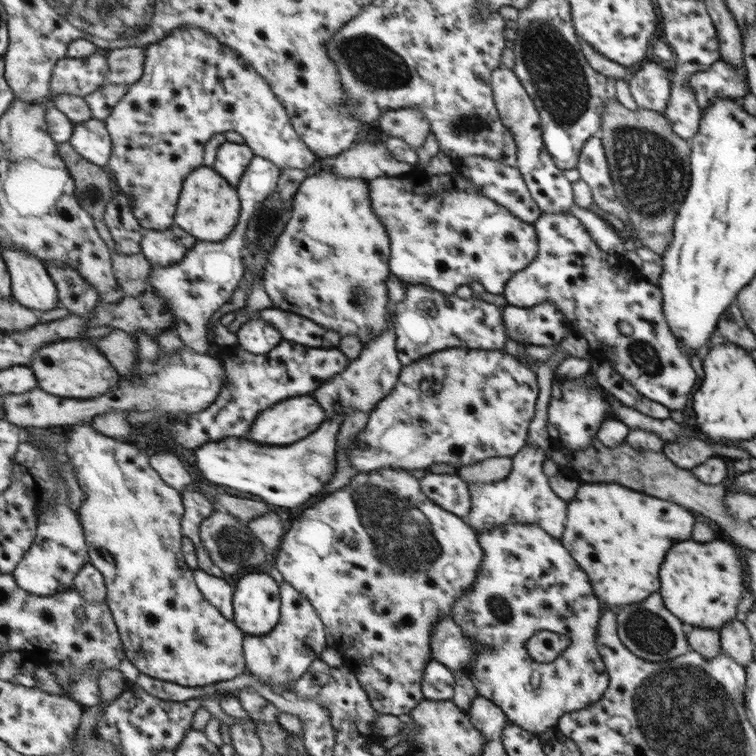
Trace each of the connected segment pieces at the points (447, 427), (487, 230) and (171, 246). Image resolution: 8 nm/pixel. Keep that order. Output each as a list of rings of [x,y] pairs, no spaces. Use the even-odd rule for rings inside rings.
[[[446,348],[403,366],[392,392],[369,412],[365,430],[348,450],[352,465],[366,473],[383,468],[424,470],[432,464],[475,465],[488,458],[513,457],[526,444],[538,384],[534,370],[504,350]]]
[[[454,170],[448,174],[441,174],[438,176],[421,176],[422,180],[419,181],[409,175],[400,177],[380,177],[368,180],[370,185],[370,205],[374,209],[374,213],[380,219],[380,222],[386,227],[386,233],[390,237],[390,262],[389,269],[400,281],[408,284],[424,284],[432,287],[436,291],[440,291],[446,295],[455,294],[456,290],[462,284],[470,285],[470,282],[480,282],[485,291],[495,295],[502,295],[506,292],[507,282],[521,270],[527,269],[528,265],[535,260],[538,254],[538,237],[533,223],[524,222],[523,219],[516,218],[507,208],[504,208],[500,203],[494,202],[487,195],[482,193],[480,189],[472,187],[472,181],[460,177],[458,170]]]
[[[178,223],[165,231],[144,228],[143,253],[158,268],[176,266],[186,258],[197,241]]]

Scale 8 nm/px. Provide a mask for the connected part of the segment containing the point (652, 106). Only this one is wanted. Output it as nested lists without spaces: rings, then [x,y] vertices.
[[[649,60],[631,72],[628,80],[637,108],[663,113],[668,106],[671,81],[660,64]]]

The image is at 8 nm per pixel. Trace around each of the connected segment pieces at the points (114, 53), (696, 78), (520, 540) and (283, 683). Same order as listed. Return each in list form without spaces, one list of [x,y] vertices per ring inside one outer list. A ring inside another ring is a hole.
[[[130,46],[110,51],[111,76],[107,84],[132,86],[143,79],[148,64],[148,50],[142,46]]]
[[[716,61],[707,71],[691,74],[690,86],[695,91],[700,110],[718,98],[739,100],[751,94],[747,73],[742,67]]]
[[[508,522],[477,534],[483,545],[483,564],[480,565],[472,590],[468,590],[452,606],[452,619],[462,627],[462,633],[476,638],[482,647],[465,674],[479,696],[489,698],[501,707],[510,722],[534,734],[548,732],[548,729],[558,726],[559,718],[564,714],[588,708],[590,703],[600,700],[609,685],[609,674],[596,649],[602,604],[587,572],[570,556],[559,539],[548,534],[538,524]],[[540,630],[549,630],[570,638],[568,648],[552,662],[536,662],[526,650],[526,641]]]
[[[280,583],[280,596],[280,622],[264,636],[246,635],[243,653],[246,655],[246,669],[251,675],[256,675],[262,683],[272,685],[273,692],[285,694],[291,690],[292,683],[300,680],[311,664],[320,659],[320,652],[326,646],[326,632],[315,608],[291,583]]]

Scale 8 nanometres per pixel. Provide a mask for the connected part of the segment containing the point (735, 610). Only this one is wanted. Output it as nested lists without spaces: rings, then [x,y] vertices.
[[[722,538],[710,542],[688,539],[677,542],[666,553],[660,566],[662,588],[659,593],[663,595],[667,609],[683,619],[684,624],[718,631],[724,625],[741,619],[739,604],[744,596],[742,574],[740,554],[732,544],[726,544]]]

